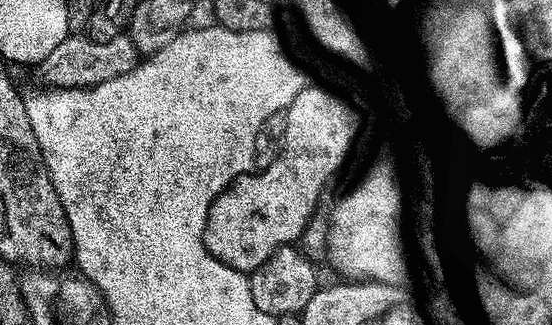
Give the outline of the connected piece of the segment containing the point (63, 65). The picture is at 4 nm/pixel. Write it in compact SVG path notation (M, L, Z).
M74 32L64 40L60 40L60 44L52 48L52 52L48 52L46 59L38 63L36 73L50 88L84 88L99 86L101 82L107 82L116 76L124 76L133 66L137 66L139 61L138 49L132 44L129 36L97 42L88 36Z

